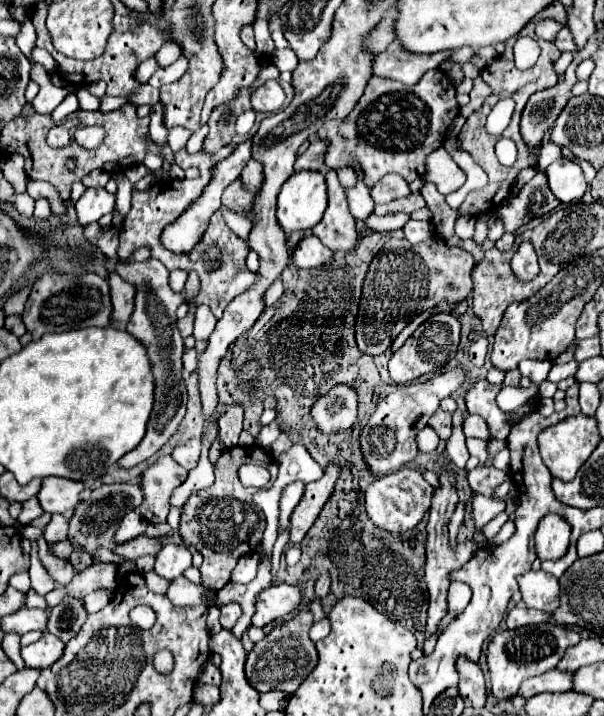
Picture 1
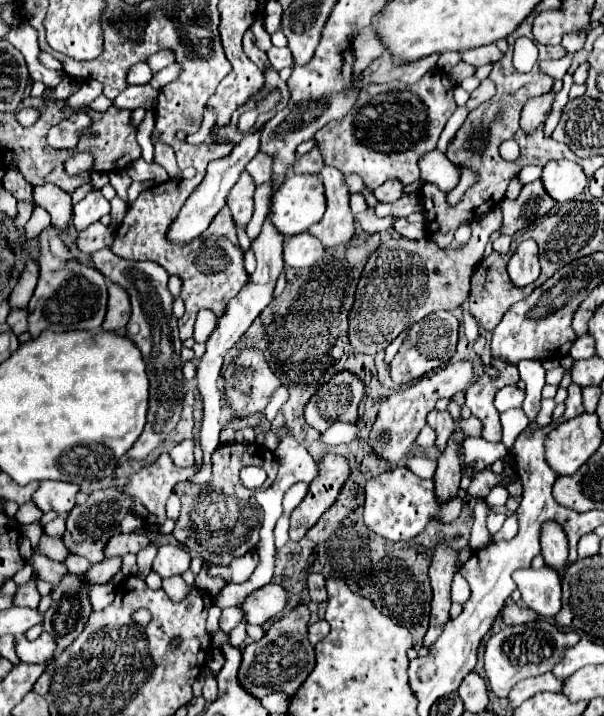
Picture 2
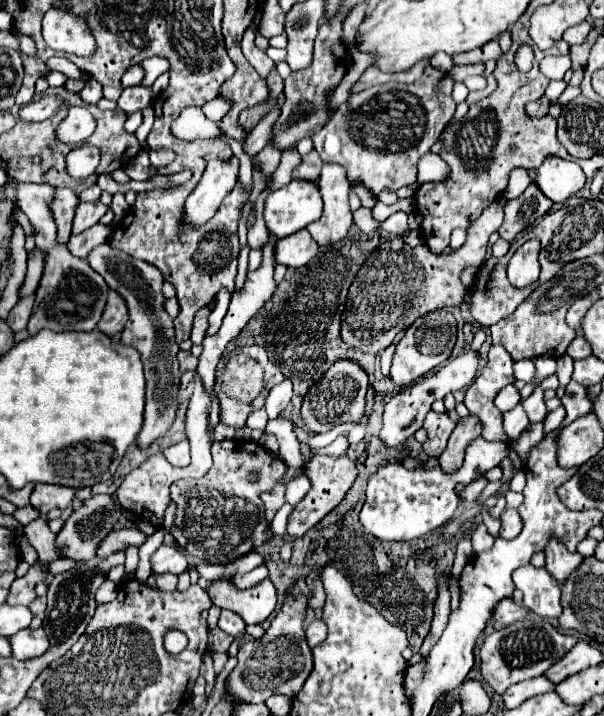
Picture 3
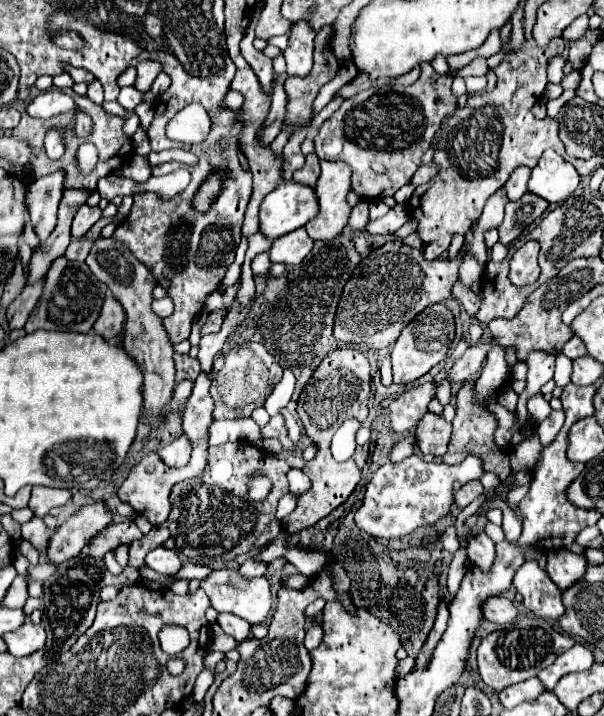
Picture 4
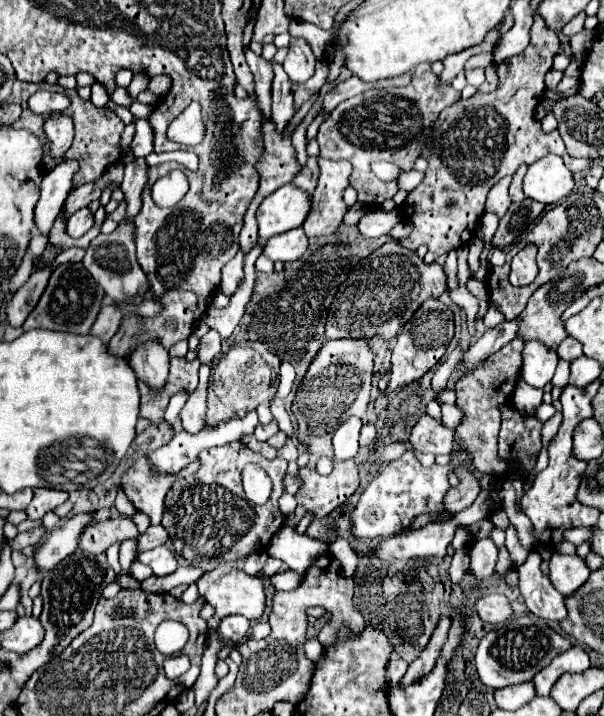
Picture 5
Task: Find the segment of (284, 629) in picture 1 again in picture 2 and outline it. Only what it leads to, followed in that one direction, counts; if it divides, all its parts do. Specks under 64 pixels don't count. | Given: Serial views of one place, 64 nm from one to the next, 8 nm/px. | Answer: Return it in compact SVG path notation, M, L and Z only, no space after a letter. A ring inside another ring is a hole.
M300 604L292 608L286 616L276 620L270 630L264 634L262 640L248 644L242 650L242 664L240 664L240 684L246 692L252 692L258 700L272 694L276 684L280 690L284 690L288 696L294 696L296 690L302 686L302 682L308 678L308 674L314 670L314 648L306 638L308 632L308 620L310 610Z

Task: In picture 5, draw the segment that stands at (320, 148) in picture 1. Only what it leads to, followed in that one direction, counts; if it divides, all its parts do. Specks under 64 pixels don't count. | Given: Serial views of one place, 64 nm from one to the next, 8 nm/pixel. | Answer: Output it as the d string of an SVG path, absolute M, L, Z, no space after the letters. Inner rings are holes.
M308 156L308 162L306 162L304 168L300 170L300 174L292 180L292 184L294 184L296 188L302 188L302 190L306 190L308 194L312 194L314 188L316 188L316 182L318 182L318 162L316 162L314 156Z

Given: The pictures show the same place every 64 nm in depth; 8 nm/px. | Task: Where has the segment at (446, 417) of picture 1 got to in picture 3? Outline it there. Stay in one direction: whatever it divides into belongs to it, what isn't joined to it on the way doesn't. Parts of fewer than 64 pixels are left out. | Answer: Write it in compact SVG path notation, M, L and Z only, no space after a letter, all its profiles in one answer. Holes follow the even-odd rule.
M428 412L426 420L424 420L424 430L428 432L428 440L424 442L424 452L428 456L434 456L438 458L444 448L446 448L446 442L454 430L454 422L446 416L446 414L436 414L436 412Z

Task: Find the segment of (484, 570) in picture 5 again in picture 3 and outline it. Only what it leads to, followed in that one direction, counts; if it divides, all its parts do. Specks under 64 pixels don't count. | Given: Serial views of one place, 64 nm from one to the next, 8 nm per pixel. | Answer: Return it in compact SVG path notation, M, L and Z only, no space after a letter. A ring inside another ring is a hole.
M478 524L472 532L472 550L474 550L474 554L480 554L480 552L492 548L492 544L494 544L494 538L486 532L486 526Z

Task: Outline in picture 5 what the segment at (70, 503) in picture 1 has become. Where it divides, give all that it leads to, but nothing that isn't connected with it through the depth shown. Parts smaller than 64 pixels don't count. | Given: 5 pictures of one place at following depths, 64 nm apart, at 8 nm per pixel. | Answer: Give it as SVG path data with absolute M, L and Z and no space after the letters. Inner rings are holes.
M38 488L34 492L34 498L30 502L30 506L26 508L26 514L30 520L42 520L42 516L50 510L56 510L56 506L60 506L62 502L66 502L68 492L64 490L52 490L52 488Z

